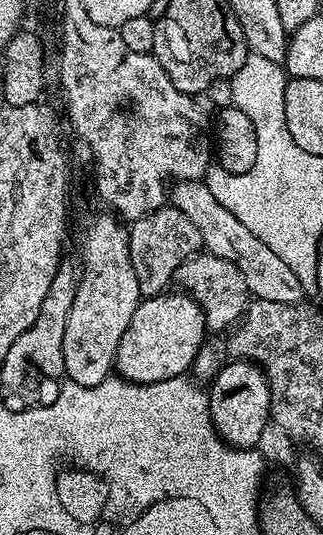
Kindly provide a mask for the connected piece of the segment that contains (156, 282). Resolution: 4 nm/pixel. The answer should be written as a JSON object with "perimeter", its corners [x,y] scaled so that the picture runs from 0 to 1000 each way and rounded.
{"perimeter":[[[520,379],[406,415],[396,460],[402,492],[415,492],[415,516],[427,521],[437,557],[486,555],[492,548],[511,546],[529,535],[520,531],[536,531],[563,492],[576,492],[576,484],[607,479],[632,465],[613,424],[601,424],[601,417],[588,417],[588,409],[576,409],[563,394],[536,391]]]}

